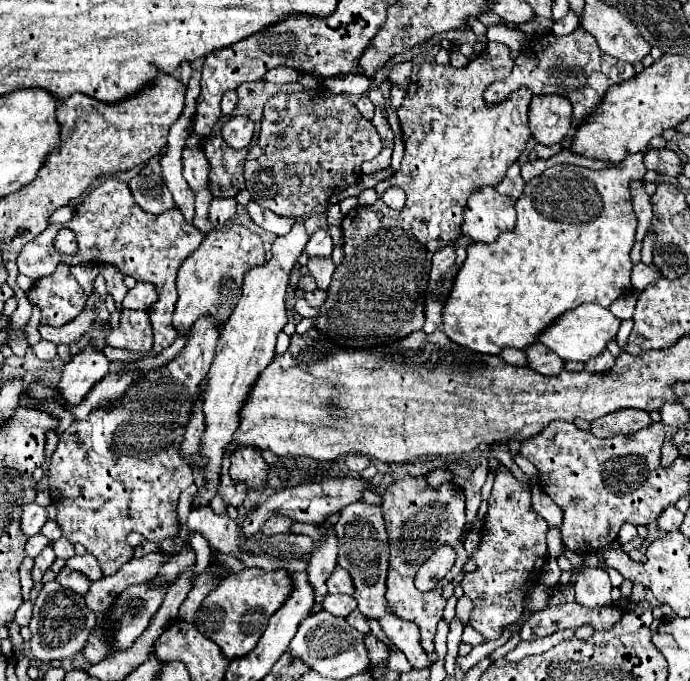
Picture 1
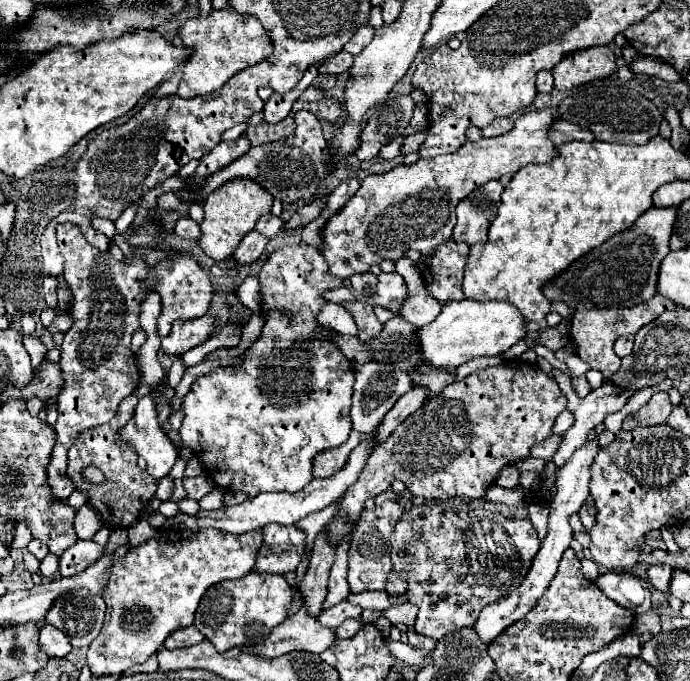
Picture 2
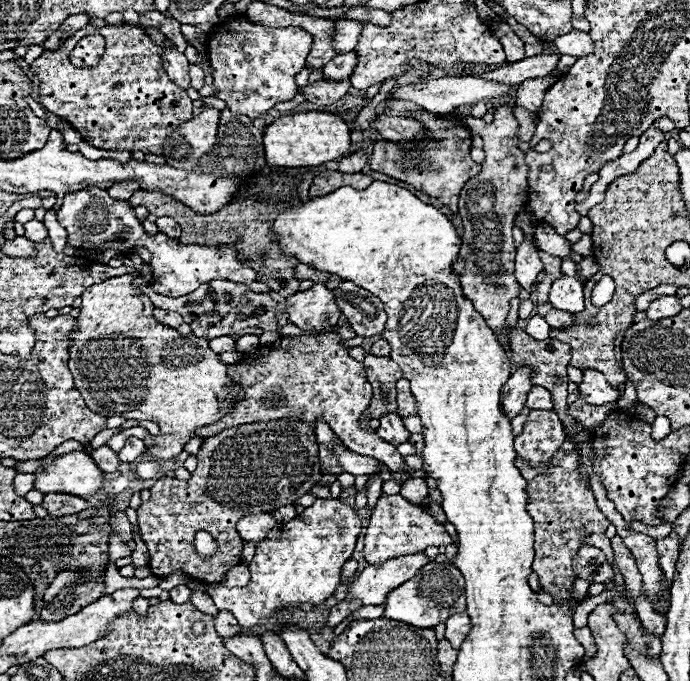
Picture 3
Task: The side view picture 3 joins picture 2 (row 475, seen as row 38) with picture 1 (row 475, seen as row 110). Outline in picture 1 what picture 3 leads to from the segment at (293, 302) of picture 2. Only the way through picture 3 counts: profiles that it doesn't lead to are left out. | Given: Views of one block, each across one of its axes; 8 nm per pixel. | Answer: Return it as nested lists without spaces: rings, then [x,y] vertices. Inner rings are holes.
[[[238,448],[232,454],[230,474],[236,482],[244,480],[248,488],[258,488],[268,478],[268,464],[262,460],[256,448]]]

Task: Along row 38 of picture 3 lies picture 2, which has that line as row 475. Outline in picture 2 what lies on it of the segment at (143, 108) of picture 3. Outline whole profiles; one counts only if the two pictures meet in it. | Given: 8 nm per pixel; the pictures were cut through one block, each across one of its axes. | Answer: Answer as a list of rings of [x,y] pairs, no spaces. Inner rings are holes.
[[[134,394],[124,398],[124,402],[120,402],[120,406],[118,406],[116,416],[110,422],[106,422],[102,426],[96,426],[96,428],[84,430],[82,434],[78,434],[76,442],[68,450],[68,468],[66,468],[66,474],[72,478],[74,488],[78,492],[86,492],[88,494],[88,504],[94,506],[102,514],[104,524],[110,526],[110,528],[130,528],[134,522],[138,522],[140,514],[148,508],[148,502],[154,498],[156,488],[158,488],[158,480],[152,478],[150,474],[146,474],[146,470],[142,470],[136,464],[136,458],[138,458],[136,450],[132,446],[118,444],[118,440],[122,440],[122,436],[118,432],[134,416],[136,404],[138,404],[138,398]],[[92,432],[106,432],[102,438],[98,438],[94,448],[92,448]],[[88,464],[98,466],[104,472],[104,476],[106,476],[104,484],[98,484],[98,486],[92,488],[92,484],[82,480],[82,476],[80,476],[82,468],[88,466]]]

